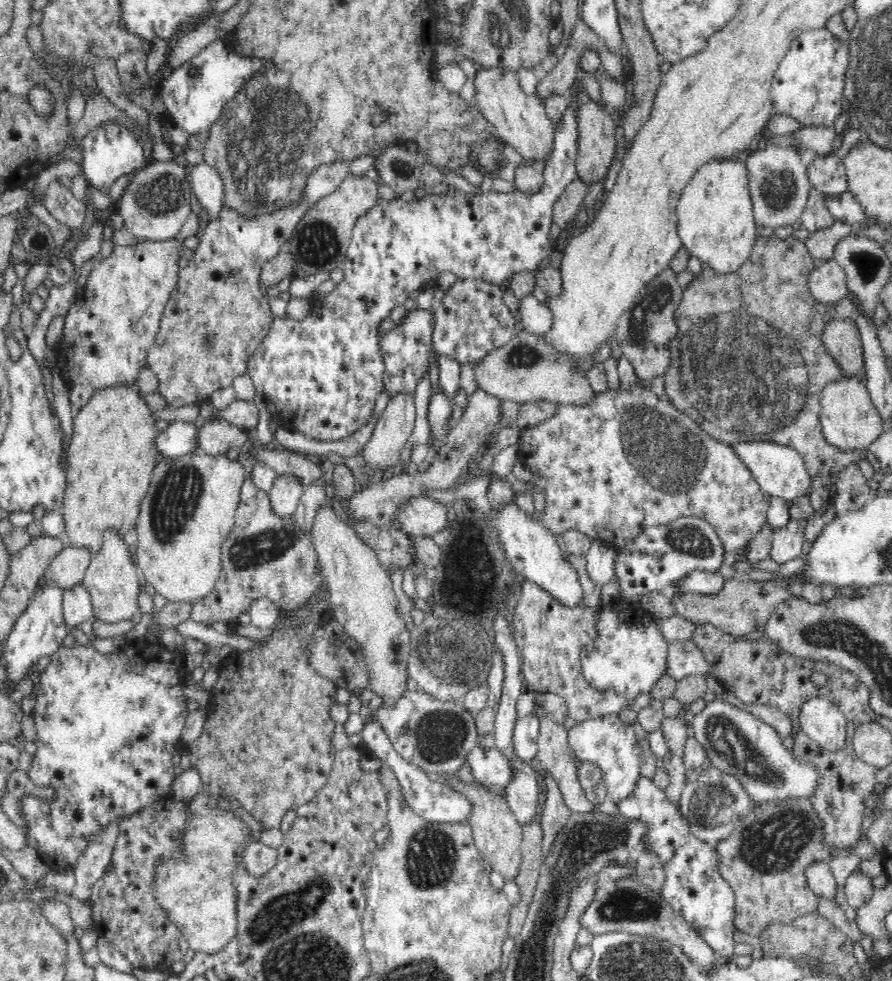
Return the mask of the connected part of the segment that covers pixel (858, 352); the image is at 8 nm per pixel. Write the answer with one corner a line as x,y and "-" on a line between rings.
844,316
831,321
826,326
823,341
845,375
861,375
865,368
865,347
854,317

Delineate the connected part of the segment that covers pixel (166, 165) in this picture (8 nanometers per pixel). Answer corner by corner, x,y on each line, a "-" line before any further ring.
175,161
155,162
134,172
124,194
117,202
123,228
135,238
146,241
165,241
175,237
192,210
192,190
181,165

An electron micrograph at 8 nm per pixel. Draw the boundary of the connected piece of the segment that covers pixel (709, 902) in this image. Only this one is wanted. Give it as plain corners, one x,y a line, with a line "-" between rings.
641,776
638,786
634,790
630,799
618,804
619,814
626,821
642,823
646,827
646,838
639,845
640,851
646,849
647,854
654,855
662,865
664,873
664,884
662,886
661,897
670,905
676,913
684,917
697,932
701,932
702,939
714,950
719,958
732,959
734,955
734,932
733,910
735,894
729,883
721,876
719,865
721,864
720,854
716,848
700,841
690,829
686,818
682,815
681,809
672,800
667,798
666,793
659,789
646,776

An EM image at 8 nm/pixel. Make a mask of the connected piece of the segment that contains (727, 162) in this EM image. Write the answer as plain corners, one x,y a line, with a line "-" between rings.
746,155
720,157
705,162
692,175
689,183
682,190
678,201
677,227
682,244
688,248
692,256
696,256
702,262
714,267
714,270
720,274
735,272
745,260
748,260
757,239
756,228
758,228
758,224
754,218
754,205
748,186
750,171
746,165

